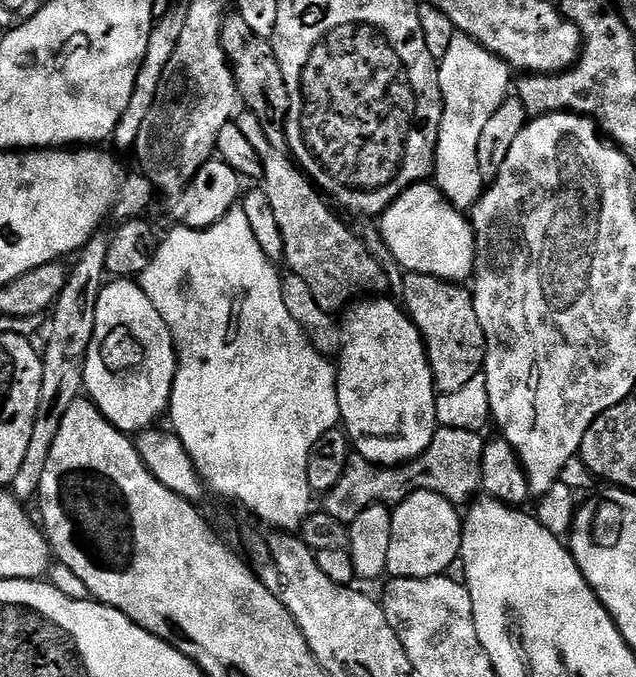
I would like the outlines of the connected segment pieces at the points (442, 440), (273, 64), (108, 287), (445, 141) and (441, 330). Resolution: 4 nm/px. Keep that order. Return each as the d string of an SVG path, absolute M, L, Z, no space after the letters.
M437 427L430 446L422 455L409 460L407 464L395 466L371 464L362 455L349 455L346 470L342 470L342 478L338 478L338 482L330 491L323 493L323 511L338 522L350 525L354 518L358 518L358 514L362 514L362 510L375 504L401 504L415 492L433 492L445 496L451 504L467 505L477 495L475 492L479 493L482 488L480 479L486 443L485 437L482 437L480 432Z
M229 11L222 22L220 31L222 48L232 67L232 77L236 79L236 90L243 107L256 113L262 121L262 130L266 130L266 138L276 150L288 152L288 91L286 78L282 78L282 66L278 66L278 58L272 49L272 41L254 34L242 14Z
M116 278L105 283L96 303L94 334L84 363L84 392L87 399L119 432L139 434L153 427L156 419L169 411L177 363L178 353L172 342L172 331L166 326L162 314L154 310L154 302L146 298L139 283L132 278Z
M457 34L446 50L446 58L438 62L440 89L444 99L444 117L438 130L434 183L454 207L461 210L475 208L486 187L486 178L478 166L478 138L490 114L510 95L508 83L513 73L499 56L494 56L476 40Z
M409 272L403 278L402 304L419 330L420 337L424 339L436 391L442 393L459 390L461 386L466 386L466 382L470 382L470 378L481 375L484 366L484 331L474 310L472 293L459 283L439 280L437 276Z

